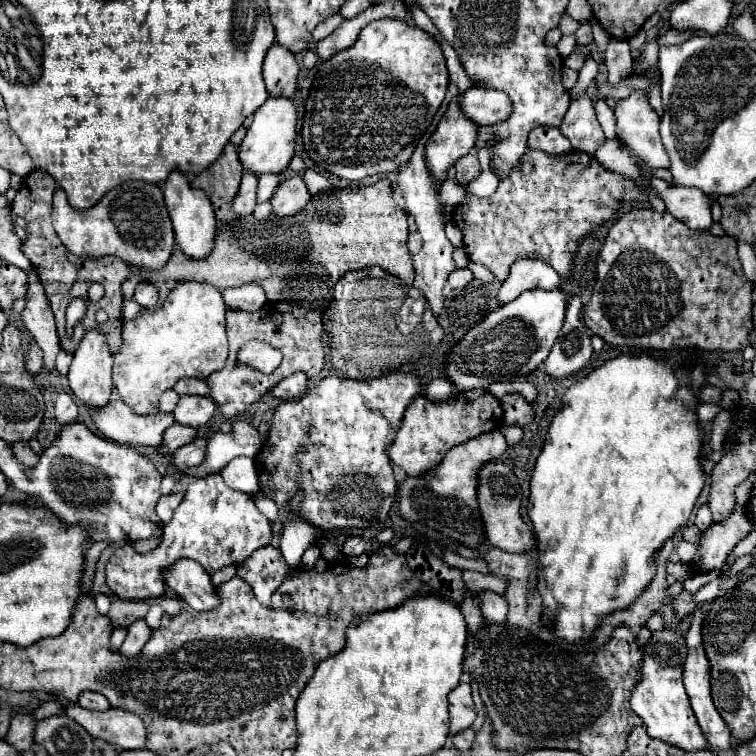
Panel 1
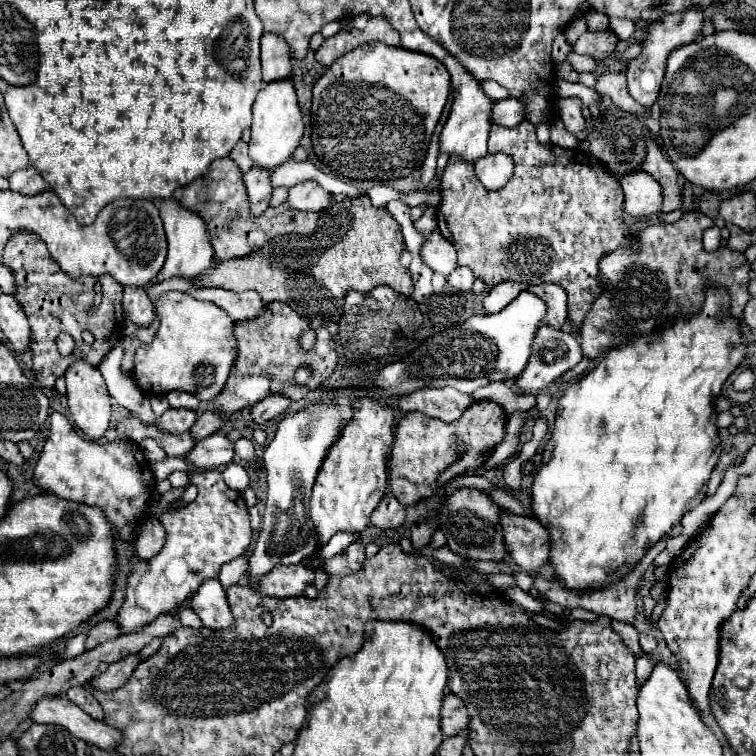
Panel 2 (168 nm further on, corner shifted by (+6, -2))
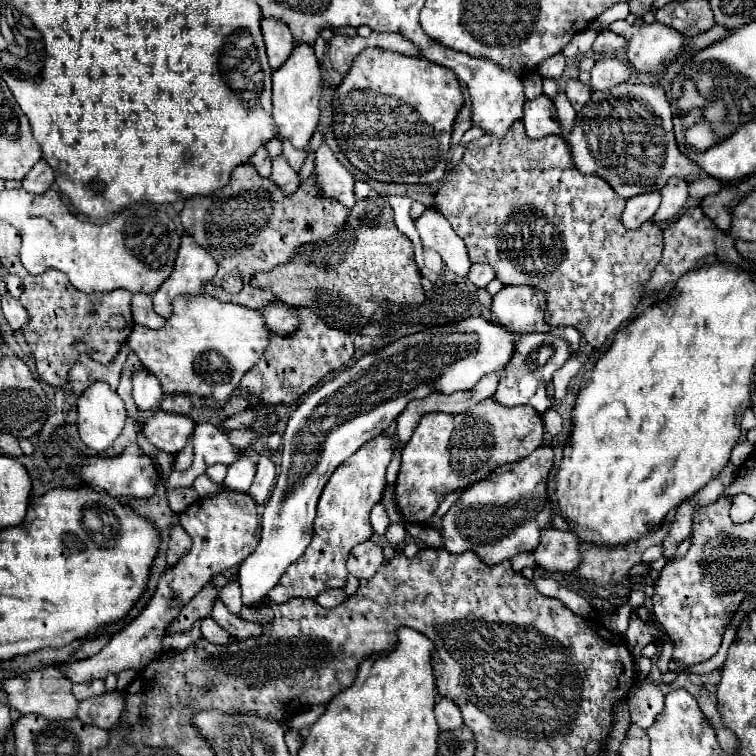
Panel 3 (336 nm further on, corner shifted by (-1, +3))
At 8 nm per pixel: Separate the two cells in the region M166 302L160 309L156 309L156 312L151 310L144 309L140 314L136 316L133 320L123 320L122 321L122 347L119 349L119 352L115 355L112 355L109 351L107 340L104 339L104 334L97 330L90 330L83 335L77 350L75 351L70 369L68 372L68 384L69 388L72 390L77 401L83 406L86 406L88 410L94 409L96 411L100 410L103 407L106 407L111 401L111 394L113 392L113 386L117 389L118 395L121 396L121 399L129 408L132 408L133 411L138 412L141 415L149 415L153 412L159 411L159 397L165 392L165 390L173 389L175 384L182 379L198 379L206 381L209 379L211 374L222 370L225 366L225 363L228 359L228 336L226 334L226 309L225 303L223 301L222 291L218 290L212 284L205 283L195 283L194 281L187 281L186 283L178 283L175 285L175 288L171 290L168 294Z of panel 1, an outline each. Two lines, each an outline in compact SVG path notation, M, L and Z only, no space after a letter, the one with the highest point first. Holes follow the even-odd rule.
M187 281L186 283L178 283L175 288L168 294L166 302L160 309L156 309L156 312L144 309L133 320L122 321L122 347L119 352L114 355L114 365L112 369L112 381L114 388L117 389L118 395L129 408L138 412L141 415L149 415L153 412L159 411L159 397L165 392L165 390L173 389L175 384L182 379L198 379L206 381L211 374L222 370L228 359L228 336L226 334L226 309L223 301L222 291L218 290L212 284L195 283L194 281Z
M90 330L84 334L72 358L68 372L68 384L77 401L79 400L79 403L86 406L88 410L98 411L111 401L114 386L112 381L113 365L114 355L109 351L104 334L97 330Z

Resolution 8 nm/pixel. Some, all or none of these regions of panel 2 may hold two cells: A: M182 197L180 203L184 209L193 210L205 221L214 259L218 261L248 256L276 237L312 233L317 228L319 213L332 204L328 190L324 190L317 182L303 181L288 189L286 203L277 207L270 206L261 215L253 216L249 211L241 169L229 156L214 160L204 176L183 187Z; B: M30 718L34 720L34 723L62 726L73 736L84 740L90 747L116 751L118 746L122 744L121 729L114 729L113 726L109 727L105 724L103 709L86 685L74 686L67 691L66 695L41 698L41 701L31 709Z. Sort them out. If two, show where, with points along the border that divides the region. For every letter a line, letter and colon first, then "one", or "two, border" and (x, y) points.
A: two, border (285, 204), (289, 204), (296, 209), (311, 210), (318, 213)
B: two, border (66, 694), (71, 701), (90, 717), (103, 721)

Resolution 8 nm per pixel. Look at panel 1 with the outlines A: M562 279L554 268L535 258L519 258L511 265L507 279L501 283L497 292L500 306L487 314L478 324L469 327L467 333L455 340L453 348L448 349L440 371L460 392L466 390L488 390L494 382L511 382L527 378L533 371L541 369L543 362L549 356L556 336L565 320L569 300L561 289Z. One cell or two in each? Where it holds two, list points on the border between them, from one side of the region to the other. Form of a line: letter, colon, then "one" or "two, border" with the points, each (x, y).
A: two, border (560, 289), (529, 288), (507, 303), (500, 305)

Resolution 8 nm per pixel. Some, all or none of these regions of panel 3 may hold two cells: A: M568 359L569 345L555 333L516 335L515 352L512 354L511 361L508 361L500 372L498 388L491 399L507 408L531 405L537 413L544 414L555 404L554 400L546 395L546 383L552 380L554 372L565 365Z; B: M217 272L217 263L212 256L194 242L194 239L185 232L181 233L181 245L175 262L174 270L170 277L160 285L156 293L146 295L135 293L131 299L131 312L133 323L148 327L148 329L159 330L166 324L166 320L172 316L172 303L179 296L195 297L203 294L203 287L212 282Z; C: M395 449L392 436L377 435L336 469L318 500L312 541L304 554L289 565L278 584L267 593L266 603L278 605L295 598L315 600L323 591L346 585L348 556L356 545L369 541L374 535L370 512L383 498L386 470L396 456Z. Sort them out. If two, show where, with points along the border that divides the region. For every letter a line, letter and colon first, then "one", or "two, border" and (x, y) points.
A: one
B: two, border (152, 296), (152, 307), (165, 320)
C: one

